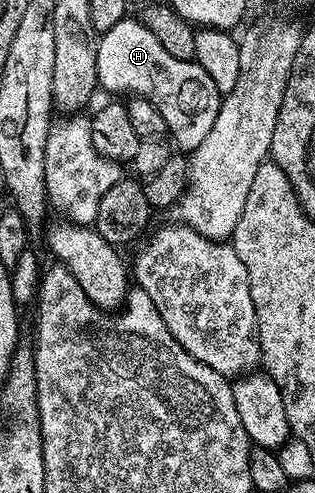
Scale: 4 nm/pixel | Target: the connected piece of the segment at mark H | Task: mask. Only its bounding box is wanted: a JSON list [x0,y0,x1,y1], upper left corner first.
[97,18,221,153]

